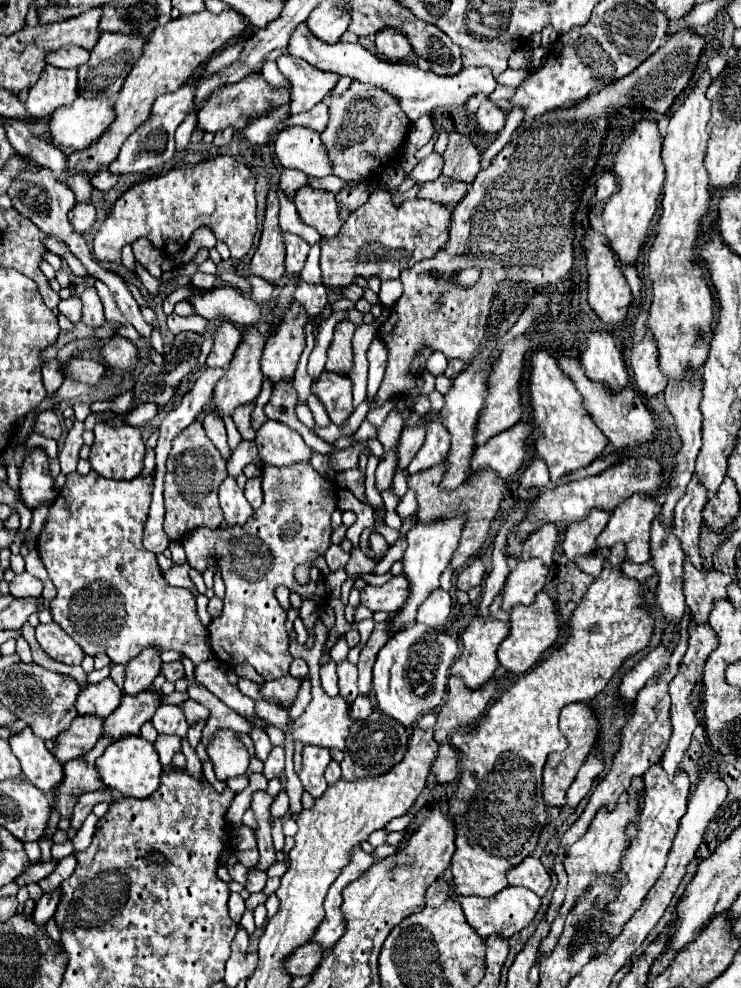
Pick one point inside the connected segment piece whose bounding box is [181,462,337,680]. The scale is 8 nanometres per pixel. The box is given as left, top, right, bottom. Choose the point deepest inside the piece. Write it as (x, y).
(294, 524)

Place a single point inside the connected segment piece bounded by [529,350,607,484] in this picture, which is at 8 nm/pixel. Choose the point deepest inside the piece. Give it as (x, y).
(567, 438)

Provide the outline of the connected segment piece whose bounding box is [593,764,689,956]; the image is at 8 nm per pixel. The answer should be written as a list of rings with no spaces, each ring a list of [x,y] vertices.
[[[655,764],[643,774],[643,782],[645,782],[645,796],[643,796],[645,802],[643,802],[643,810],[639,816],[639,830],[633,836],[631,848],[625,852],[625,858],[621,864],[621,870],[625,872],[627,882],[623,886],[619,886],[617,898],[613,902],[609,902],[607,908],[603,908],[605,916],[601,922],[601,934],[597,934],[597,938],[595,938],[595,954],[593,956],[607,952],[611,940],[615,936],[619,936],[619,932],[623,930],[623,924],[635,914],[635,910],[643,904],[647,892],[655,886],[659,874],[665,868],[667,852],[671,850],[671,842],[677,832],[677,824],[687,810],[689,776],[683,770],[677,770],[675,780],[669,782],[661,764]]]

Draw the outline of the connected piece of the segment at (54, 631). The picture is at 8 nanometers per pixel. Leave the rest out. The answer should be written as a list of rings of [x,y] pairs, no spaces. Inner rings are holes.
[[[53,622],[37,626],[37,642],[49,658],[61,664],[81,664],[85,658],[83,648]]]

